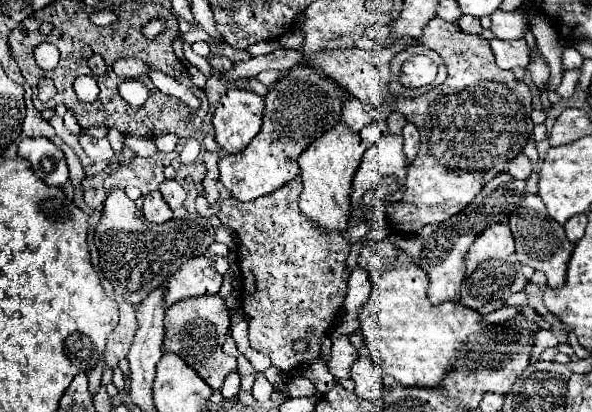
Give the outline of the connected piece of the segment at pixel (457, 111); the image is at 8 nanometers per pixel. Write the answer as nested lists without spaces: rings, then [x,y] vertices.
[[[436,17],[426,25],[420,43],[434,49],[442,57],[448,69],[448,77],[442,87],[434,87],[422,97],[398,97],[394,103],[394,111],[402,113],[408,121],[418,125],[422,137],[420,151],[408,167],[406,195],[388,207],[390,227],[398,235],[416,235],[416,231],[422,231],[424,225],[442,223],[452,215],[460,213],[466,205],[474,201],[480,189],[500,171],[504,171],[506,163],[512,161],[524,149],[524,145],[532,139],[534,129],[534,123],[530,119],[530,89],[526,87],[526,83],[516,81],[512,71],[504,71],[496,65],[490,43],[482,35],[462,33],[456,23],[448,23]]]

